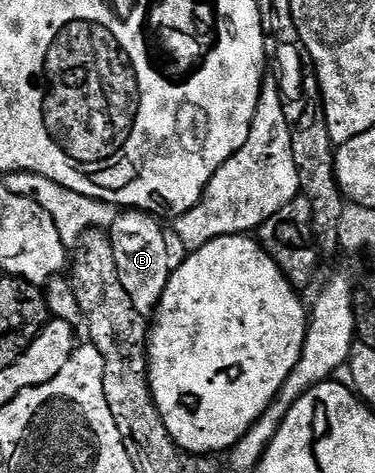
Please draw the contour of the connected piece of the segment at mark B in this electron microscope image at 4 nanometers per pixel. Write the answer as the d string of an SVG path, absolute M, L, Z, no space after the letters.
M126 209L119 214L113 226L108 229L110 244L116 253L116 269L120 273L120 285L124 285L128 298L132 300L132 306L136 313L147 317L153 316L160 305L160 297L170 280L172 262L170 263L170 247L166 244L166 235L155 216L137 209Z

